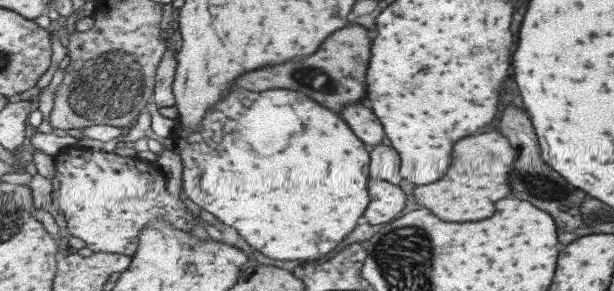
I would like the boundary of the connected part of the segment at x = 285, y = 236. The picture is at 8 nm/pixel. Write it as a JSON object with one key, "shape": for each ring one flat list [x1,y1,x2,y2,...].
{"shape":[[233,90,227,98,220,103,213,104,208,114,201,122,201,127,197,130,187,130,179,120,175,129,171,132,177,146,176,153,181,157,183,165,182,190,183,194,191,201,202,207,211,215,219,218,220,222,225,222,241,232,245,240,261,250,265,256,273,260,321,260,333,254,339,244,359,226,359,220,364,217,371,205,371,195,369,195,369,183,372,180,370,167,372,164,372,152,364,141,360,140,352,126,335,112,323,108,317,104,313,98,301,92,291,92,291,90,269,90,269,92,249,92,249,90]]}

